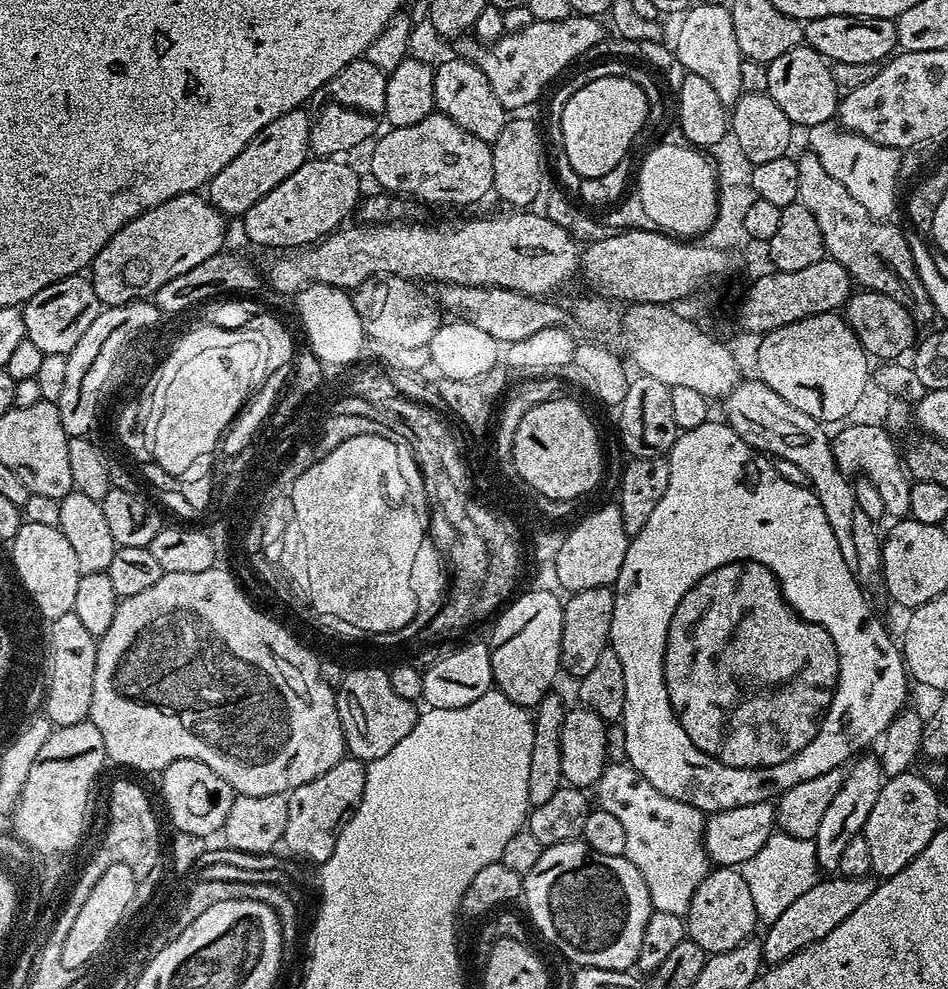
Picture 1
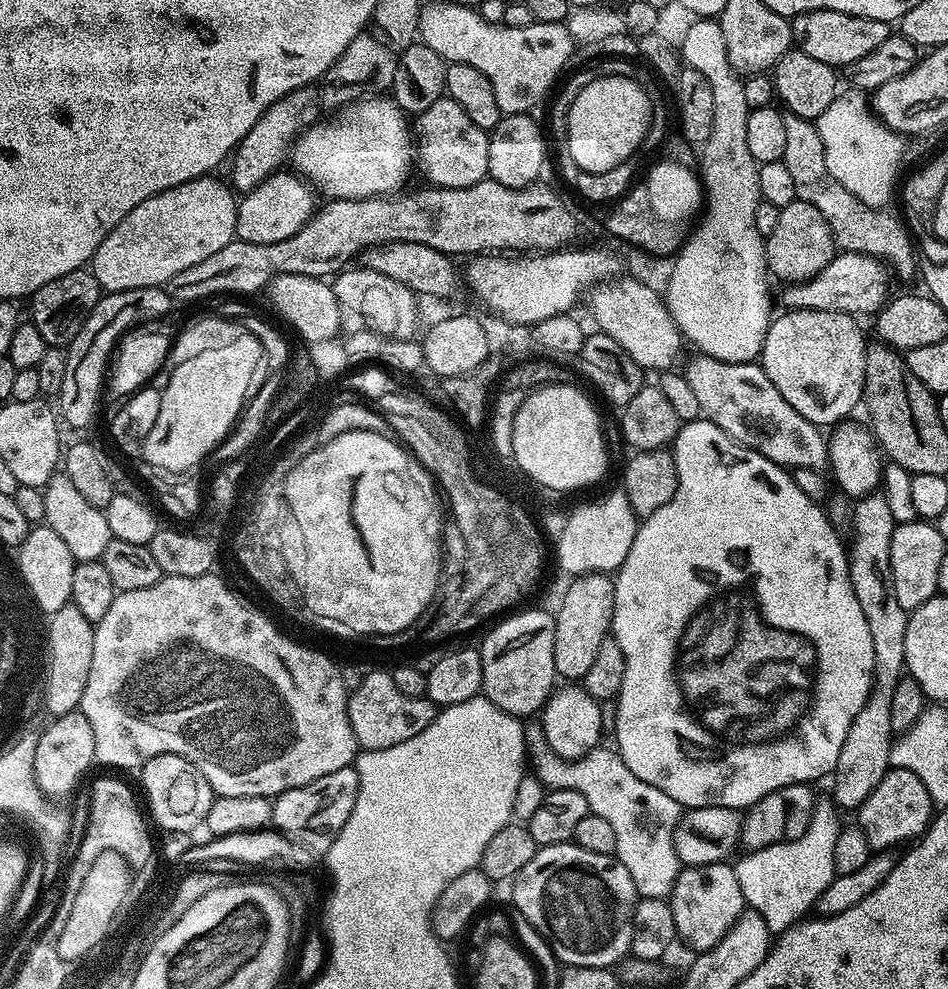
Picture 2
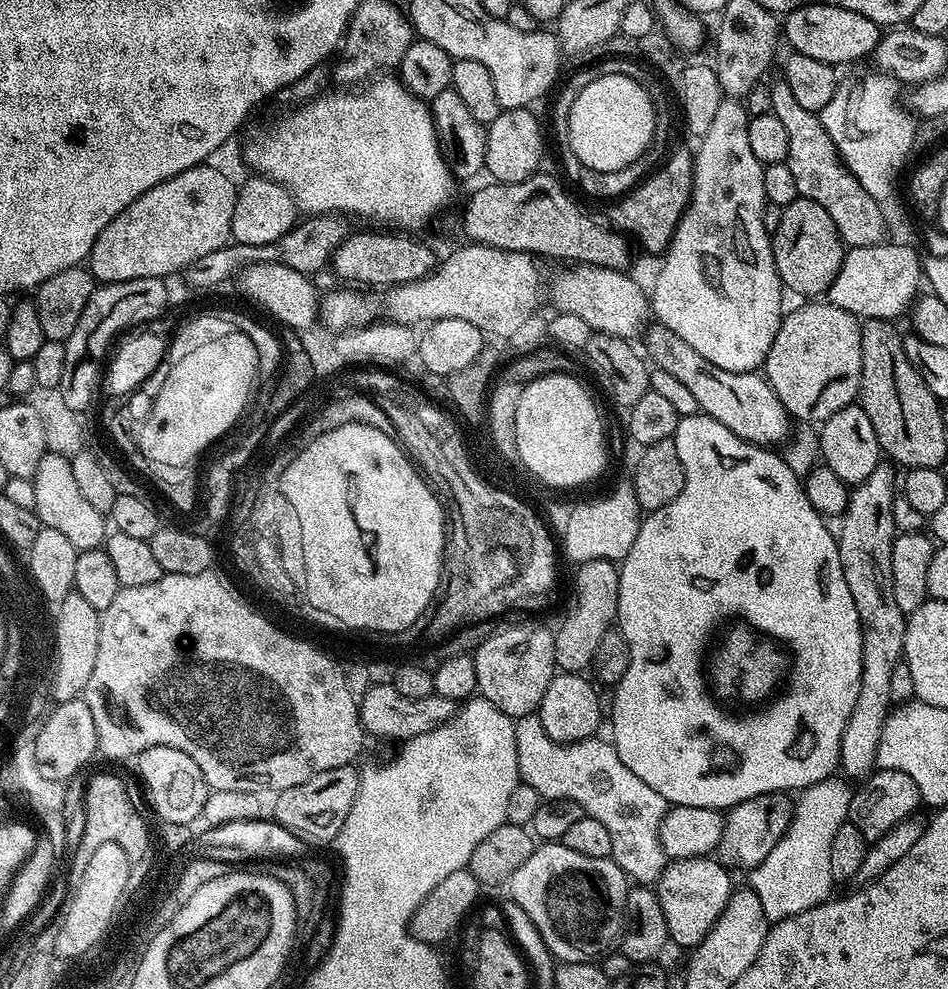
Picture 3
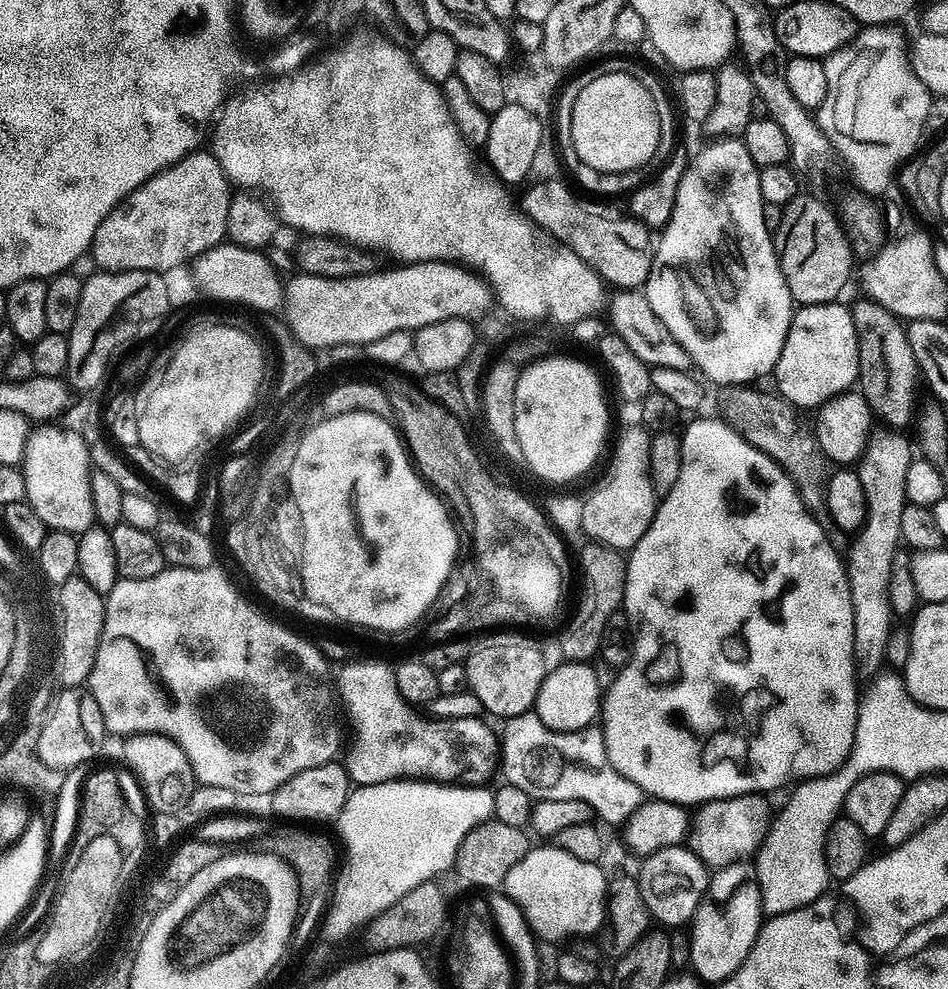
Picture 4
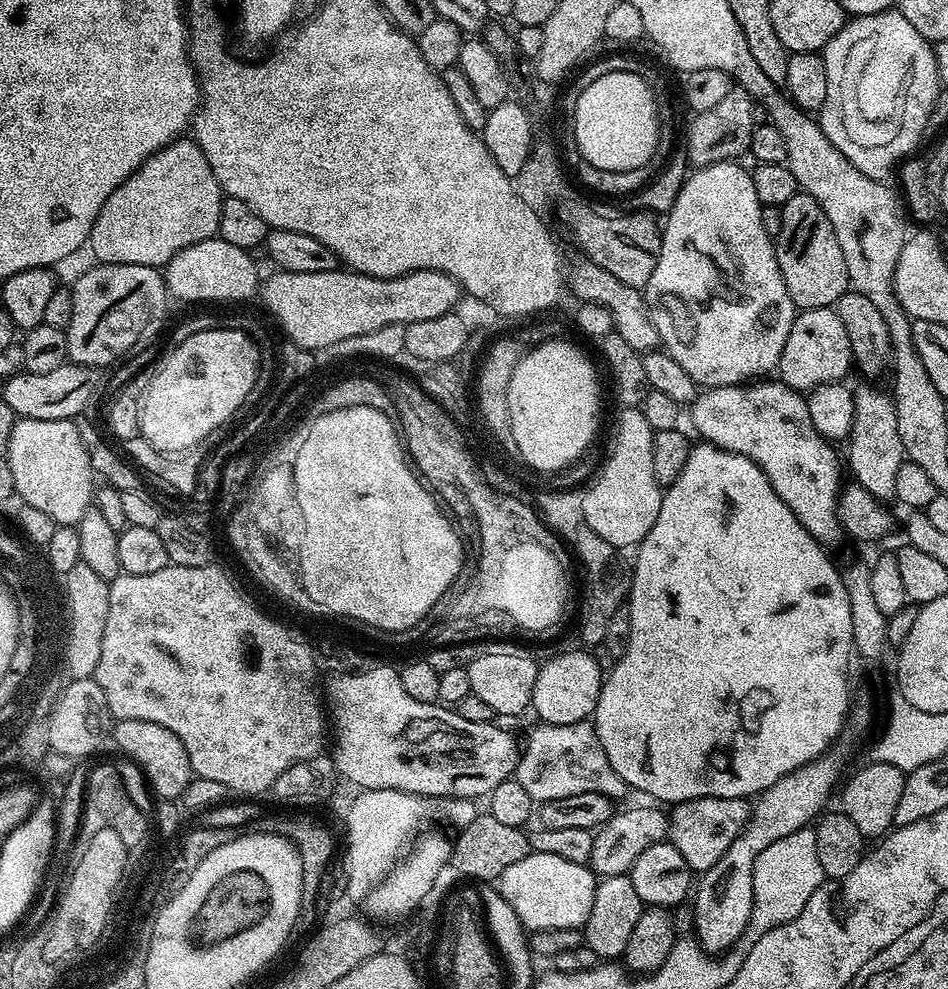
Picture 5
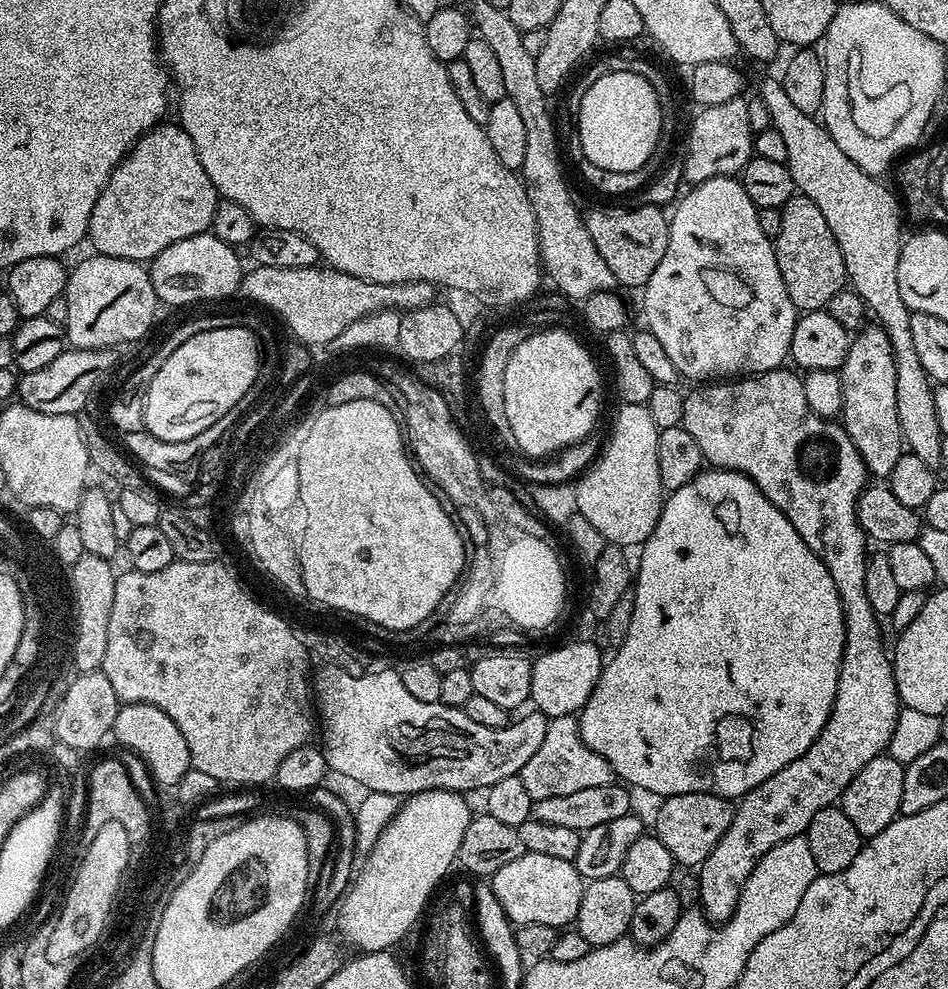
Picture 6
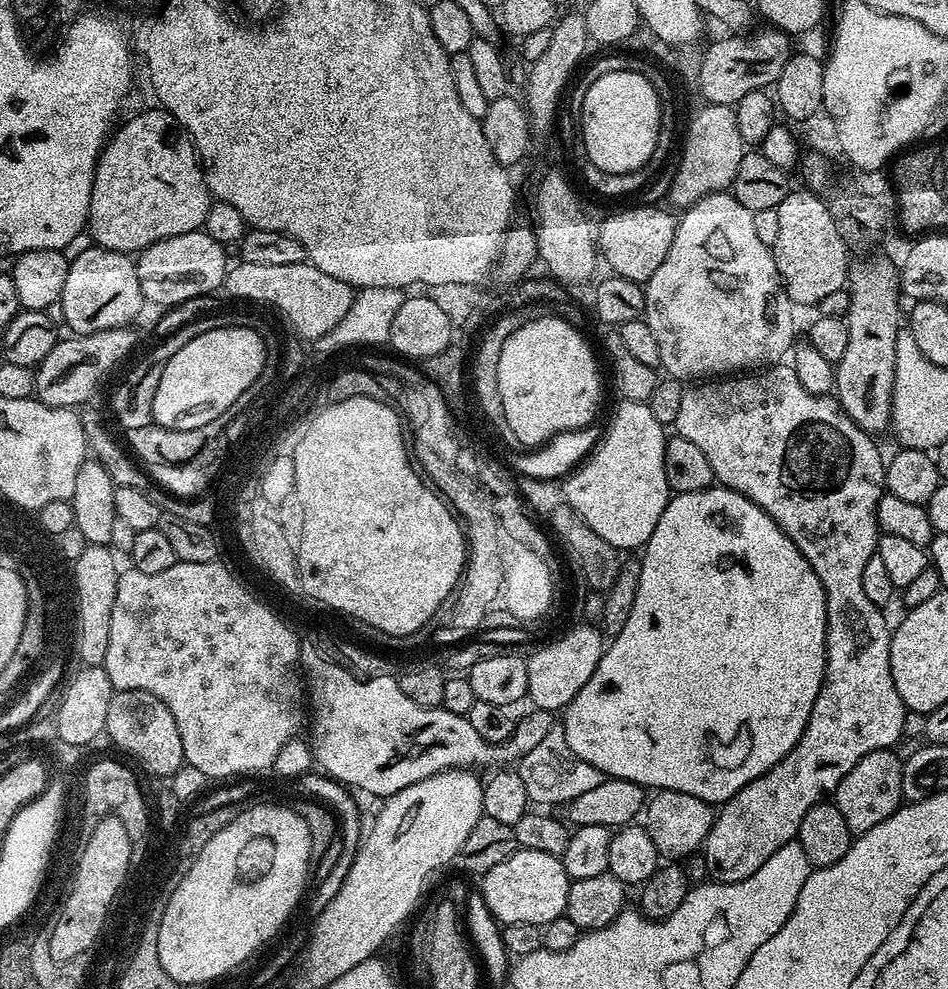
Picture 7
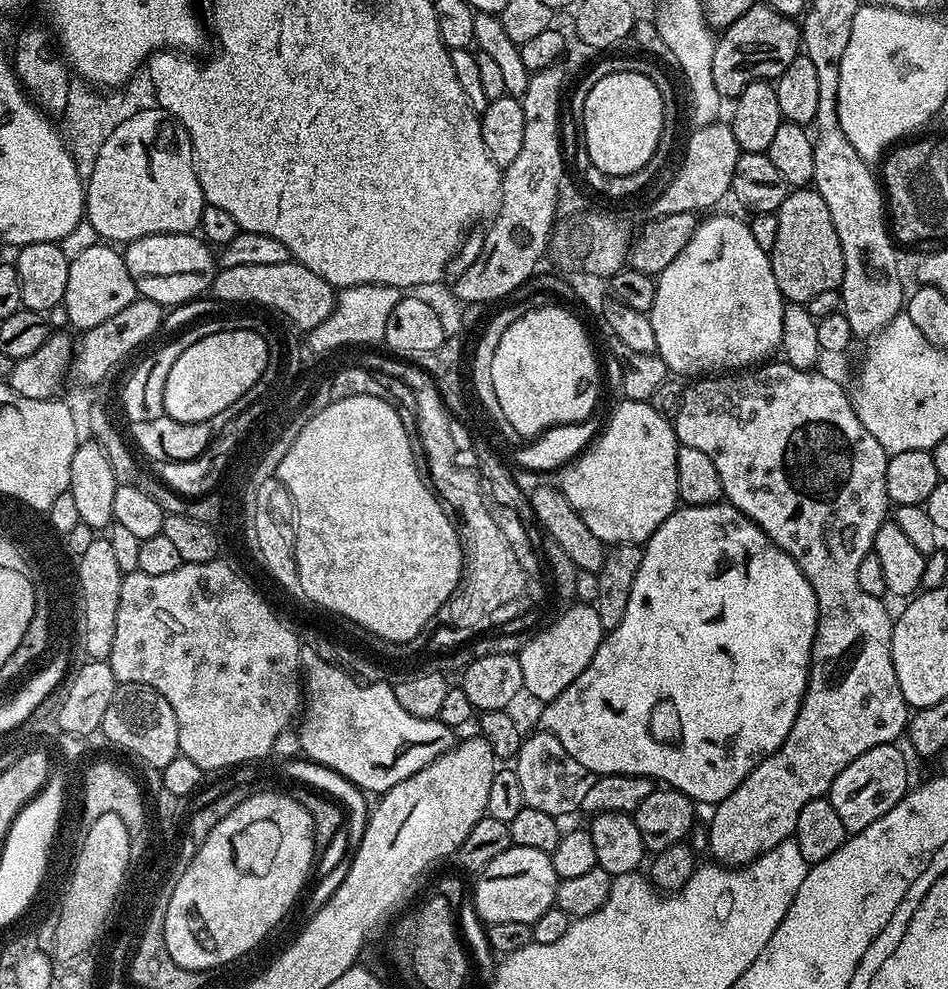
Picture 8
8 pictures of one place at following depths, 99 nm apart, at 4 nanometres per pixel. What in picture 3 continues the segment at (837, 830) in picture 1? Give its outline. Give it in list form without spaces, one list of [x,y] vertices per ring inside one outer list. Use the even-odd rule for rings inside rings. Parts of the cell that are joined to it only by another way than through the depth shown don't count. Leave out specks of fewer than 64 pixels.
[[[882,462],[863,482],[851,489],[848,508],[839,521],[838,543],[842,574],[846,574],[846,586],[850,586],[850,594],[854,597],[854,606],[858,606],[858,618],[864,628],[862,634],[862,682],[858,690],[858,702],[854,702],[854,710],[850,710],[850,718],[846,722],[846,730],[842,730],[842,746],[840,747],[839,771],[845,777],[860,776],[864,778],[876,768],[876,751],[882,734],[882,726],[889,712],[894,707],[890,682],[894,675],[894,666],[902,662],[904,655],[904,635],[908,625],[906,614],[898,610],[898,601],[894,599],[894,578],[890,574],[890,554],[898,535],[894,522],[894,502],[898,495],[898,472],[891,463]]]

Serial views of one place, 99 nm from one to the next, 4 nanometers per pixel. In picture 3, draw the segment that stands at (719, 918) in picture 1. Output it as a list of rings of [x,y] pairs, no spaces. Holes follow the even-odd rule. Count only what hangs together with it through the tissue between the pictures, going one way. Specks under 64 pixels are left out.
[[[707,856],[665,863],[664,872],[656,881],[654,891],[662,906],[662,914],[666,914],[668,939],[673,945],[691,950],[699,946],[706,934],[710,934],[714,922],[718,922],[722,910],[726,910],[726,902],[734,891],[732,876],[733,873],[719,859]]]

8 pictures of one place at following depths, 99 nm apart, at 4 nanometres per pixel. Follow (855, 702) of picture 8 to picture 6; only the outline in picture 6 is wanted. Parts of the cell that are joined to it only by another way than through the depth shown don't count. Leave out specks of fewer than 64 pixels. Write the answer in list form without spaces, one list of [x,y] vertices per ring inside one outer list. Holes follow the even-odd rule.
[[[781,366],[772,372],[752,374],[747,378],[708,382],[693,387],[696,389],[692,393],[689,391],[684,398],[682,426],[690,438],[698,442],[705,461],[716,470],[744,473],[758,486],[758,490],[762,490],[762,494],[766,494],[766,498],[770,498],[770,502],[774,502],[774,506],[778,506],[778,510],[782,510],[782,514],[786,514],[802,542],[806,542],[810,551],[819,555],[826,570],[830,570],[844,615],[844,653],[838,674],[838,690],[826,726],[822,726],[806,754],[794,758],[790,766],[782,766],[778,774],[766,778],[766,782],[739,797],[726,834],[722,834],[718,846],[714,846],[703,864],[699,865],[701,894],[698,904],[716,926],[736,913],[740,892],[757,862],[774,850],[774,846],[805,835],[810,818],[814,818],[818,810],[833,807],[846,786],[850,786],[854,774],[858,774],[870,758],[889,751],[902,707],[900,695],[896,693],[890,652],[884,649],[884,640],[880,637],[882,620],[870,606],[870,598],[866,598],[866,537],[856,517],[856,503],[869,483],[870,473],[843,423],[814,414],[814,410],[810,410],[810,402],[806,402],[803,379],[799,375],[796,377],[795,371],[787,372],[786,369]]]

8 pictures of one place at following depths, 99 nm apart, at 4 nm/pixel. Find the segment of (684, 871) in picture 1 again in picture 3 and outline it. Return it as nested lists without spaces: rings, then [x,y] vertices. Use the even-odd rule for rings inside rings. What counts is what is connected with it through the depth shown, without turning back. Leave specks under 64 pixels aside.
[[[536,714],[519,717],[515,725],[521,781],[534,786],[534,790],[538,790],[538,794],[545,801],[578,802],[586,816],[598,818],[598,822],[602,822],[602,826],[610,830],[610,842],[614,842],[611,859],[616,861],[616,865],[624,871],[625,876],[640,886],[655,885],[663,874],[666,863],[664,848],[660,845],[660,827],[670,805],[662,798],[662,794],[658,794],[658,790],[650,790],[650,786],[646,786],[646,782],[642,782],[642,778],[638,778],[638,774],[634,774],[634,770],[630,770],[630,766],[622,762],[622,758],[618,758],[616,745],[607,739],[604,741],[600,740],[601,738],[593,738],[579,740],[573,744],[559,744],[546,734],[546,730],[542,730],[542,722]]]

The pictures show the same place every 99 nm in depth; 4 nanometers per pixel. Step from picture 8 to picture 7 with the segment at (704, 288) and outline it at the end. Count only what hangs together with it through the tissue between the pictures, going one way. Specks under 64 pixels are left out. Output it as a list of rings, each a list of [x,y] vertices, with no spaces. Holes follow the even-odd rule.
[[[727,191],[715,192],[713,196],[702,198],[679,217],[674,242],[670,246],[670,254],[666,254],[662,266],[658,266],[658,270],[654,270],[654,274],[646,281],[643,319],[647,320],[654,338],[658,342],[658,351],[662,353],[660,363],[663,371],[668,371],[665,373],[669,377],[681,382],[692,382],[697,378],[720,378],[725,374],[740,374],[745,370],[760,370],[765,366],[772,366],[783,361],[780,359],[784,355],[784,359],[789,355],[790,349],[793,347],[792,311],[794,311],[794,305],[788,299],[784,284],[780,280],[776,263],[772,257],[772,250],[758,239],[758,233],[754,230],[752,214],[753,212],[746,210],[746,206],[742,206],[742,202],[738,202],[736,197]]]

